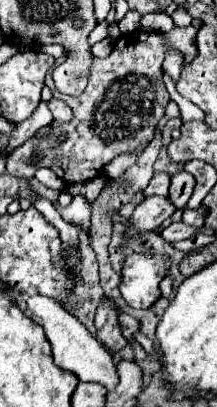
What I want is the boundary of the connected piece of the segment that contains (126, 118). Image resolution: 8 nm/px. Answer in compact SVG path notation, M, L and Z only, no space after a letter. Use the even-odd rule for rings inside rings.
M190 25L185 28L174 27L167 35L147 31L121 35L109 57L93 61L89 85L81 97L59 93L49 71L45 85L53 91L53 97L67 101L67 105L73 109L73 119L61 127L51 127L51 131L41 139L31 139L17 149L17 153L45 149L49 153L45 159L47 167L57 169L65 183L83 183L101 177L101 169L115 157L123 153L145 151L145 147L153 141L155 129L169 103L169 93L161 77L161 63L165 59L166 48L173 47L179 51L185 58L182 66L188 65L197 55L197 31ZM59 135L67 135L67 139L57 143Z

